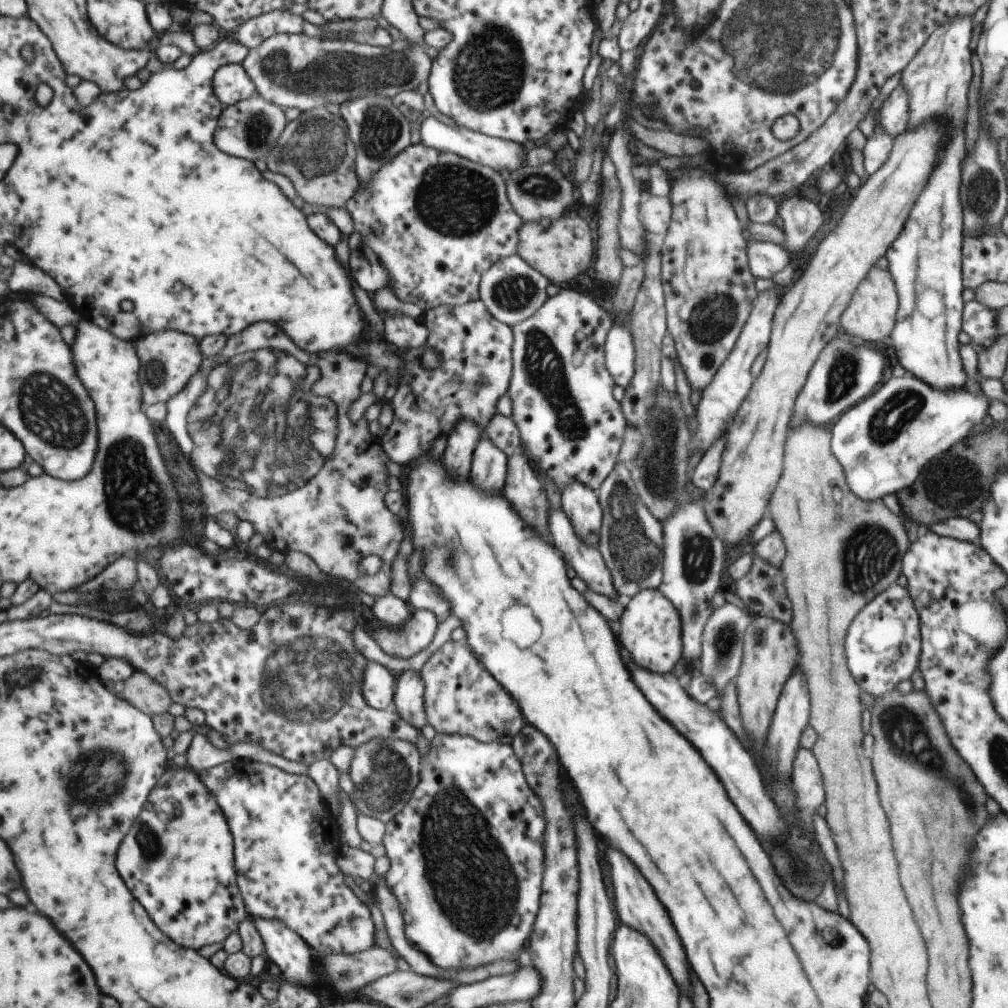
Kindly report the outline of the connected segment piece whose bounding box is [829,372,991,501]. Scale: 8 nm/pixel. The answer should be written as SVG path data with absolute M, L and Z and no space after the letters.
M906 372L903 377L889 377L890 380L886 382L886 386L882 386L882 390L878 390L878 394L872 394L870 398L866 398L866 402L860 402L860 404L854 405L852 409L849 409L848 413L845 413L844 417L840 417L838 422L834 423L834 426L829 428L833 433L832 449L836 457L841 461L841 465L848 473L848 481L850 490L854 491L854 494L858 494L858 498L864 498L867 501L873 501L882 499L888 494L898 494L901 490L909 489L910 486L916 484L916 481L920 478L920 473L928 463L945 453L946 450L950 450L958 442L967 437L968 432L976 426L979 422L982 422L986 415L988 415L988 408L990 408L990 399L984 394L972 394L966 387L958 388L958 390L936 390L933 386L930 386L927 382L922 382L921 378L916 378L913 374Z

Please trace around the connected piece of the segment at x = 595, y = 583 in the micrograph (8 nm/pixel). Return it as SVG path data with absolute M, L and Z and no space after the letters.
M550 507L549 524L551 541L554 546L558 546L558 550L562 550L566 562L570 562L570 566L574 568L577 576L584 580L587 588L616 600L619 592L601 551L578 538L573 521L562 509Z

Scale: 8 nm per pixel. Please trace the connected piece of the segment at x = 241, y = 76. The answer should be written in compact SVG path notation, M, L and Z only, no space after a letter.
M240 63L223 66L214 78L214 90L227 107L259 94L254 79Z

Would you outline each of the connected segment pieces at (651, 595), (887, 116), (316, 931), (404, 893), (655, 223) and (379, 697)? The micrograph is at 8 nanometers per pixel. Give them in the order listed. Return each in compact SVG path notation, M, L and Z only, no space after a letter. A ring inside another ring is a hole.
M644 589L632 596L625 606L617 623L618 638L622 638L622 646L638 666L658 674L672 673L682 654L680 617L677 607L659 589Z
M898 85L878 112L880 128L884 128L886 136L895 139L905 132L908 116L910 116L910 95Z
M242 759L227 762L206 770L206 772L201 773L201 778L205 780L206 786L218 796L218 802L221 803L222 810L225 811L229 819L237 844L237 869L240 875L239 885L245 894L246 906L254 919L267 918L282 920L290 928L298 931L298 934L301 934L302 938L305 938L319 954L353 955L364 953L368 948L372 949L376 946L374 942L372 914L366 908L366 904L362 904L358 900L358 896L350 890L350 886L346 886L346 874L342 872L342 867L338 864L338 850L344 845L344 842L340 842L340 838L343 838L340 829L341 826L339 825L340 819L328 810L328 805L324 800L324 796L322 796L322 789L311 775L292 774L270 763L259 763Z
M436 733L431 741L430 752L425 757L426 766L422 766L420 784L402 812L392 821L385 823L386 830L382 842L385 855L391 860L390 869L385 873L384 880L389 883L390 890L401 902L406 938L414 948L423 952L434 966L444 970L476 969L490 963L519 960L520 952L526 948L528 936L532 932L532 924L542 896L544 814L543 808L536 808L536 804L534 806L530 804L530 802L538 803L539 798L532 792L522 772L521 761L516 758L509 743L483 743L471 736Z
M645 195L639 206L644 228L654 234L667 234L673 214L669 197Z
M370 661L365 674L365 698L374 709L386 710L393 705L394 677L382 664Z

